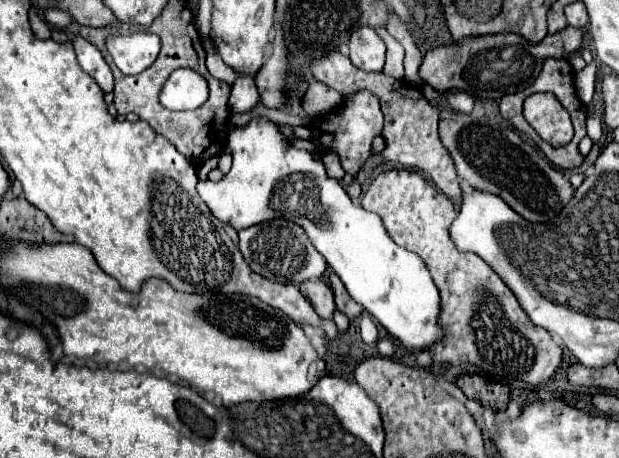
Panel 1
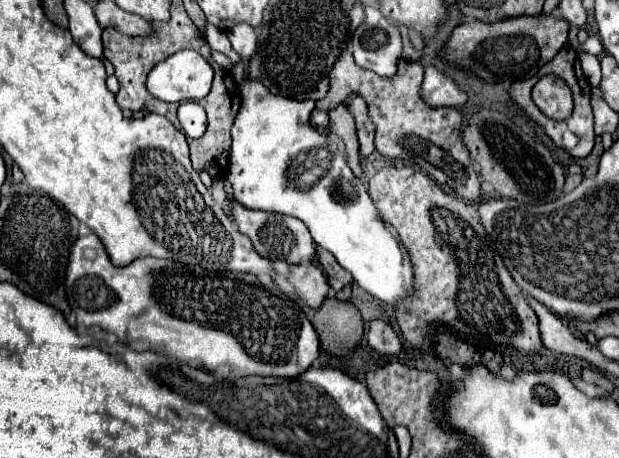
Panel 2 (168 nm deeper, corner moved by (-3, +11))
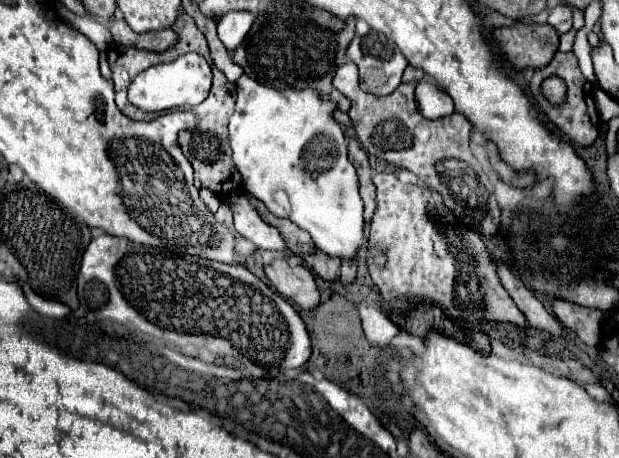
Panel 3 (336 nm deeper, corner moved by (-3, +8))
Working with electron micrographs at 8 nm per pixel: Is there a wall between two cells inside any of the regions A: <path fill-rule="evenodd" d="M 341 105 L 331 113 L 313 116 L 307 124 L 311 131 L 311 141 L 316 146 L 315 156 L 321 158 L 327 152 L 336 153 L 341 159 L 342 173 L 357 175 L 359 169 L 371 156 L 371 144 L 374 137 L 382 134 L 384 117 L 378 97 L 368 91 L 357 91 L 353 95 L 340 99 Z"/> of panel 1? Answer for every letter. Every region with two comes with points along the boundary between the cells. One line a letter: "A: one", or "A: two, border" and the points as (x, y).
A: one

